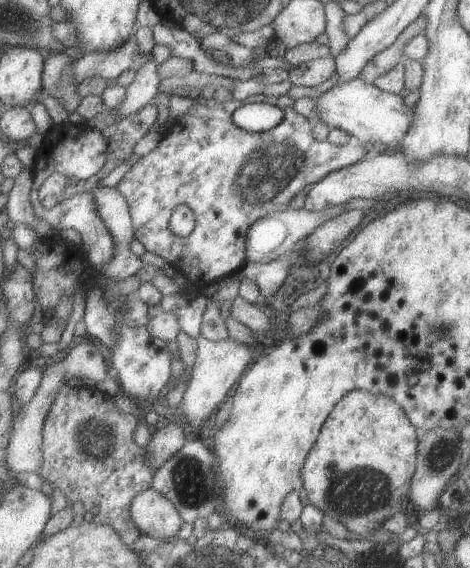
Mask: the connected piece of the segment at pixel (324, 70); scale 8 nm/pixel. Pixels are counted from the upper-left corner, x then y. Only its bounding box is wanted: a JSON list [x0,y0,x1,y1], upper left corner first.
[289,55,337,87]

